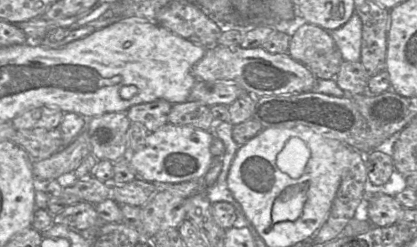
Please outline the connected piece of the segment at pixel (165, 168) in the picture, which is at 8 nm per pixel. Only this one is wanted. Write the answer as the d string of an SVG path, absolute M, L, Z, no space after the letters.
M166 123L146 138L141 150L128 155L128 163L138 178L152 183L181 184L202 180L211 167L212 133L189 125L173 125Z

